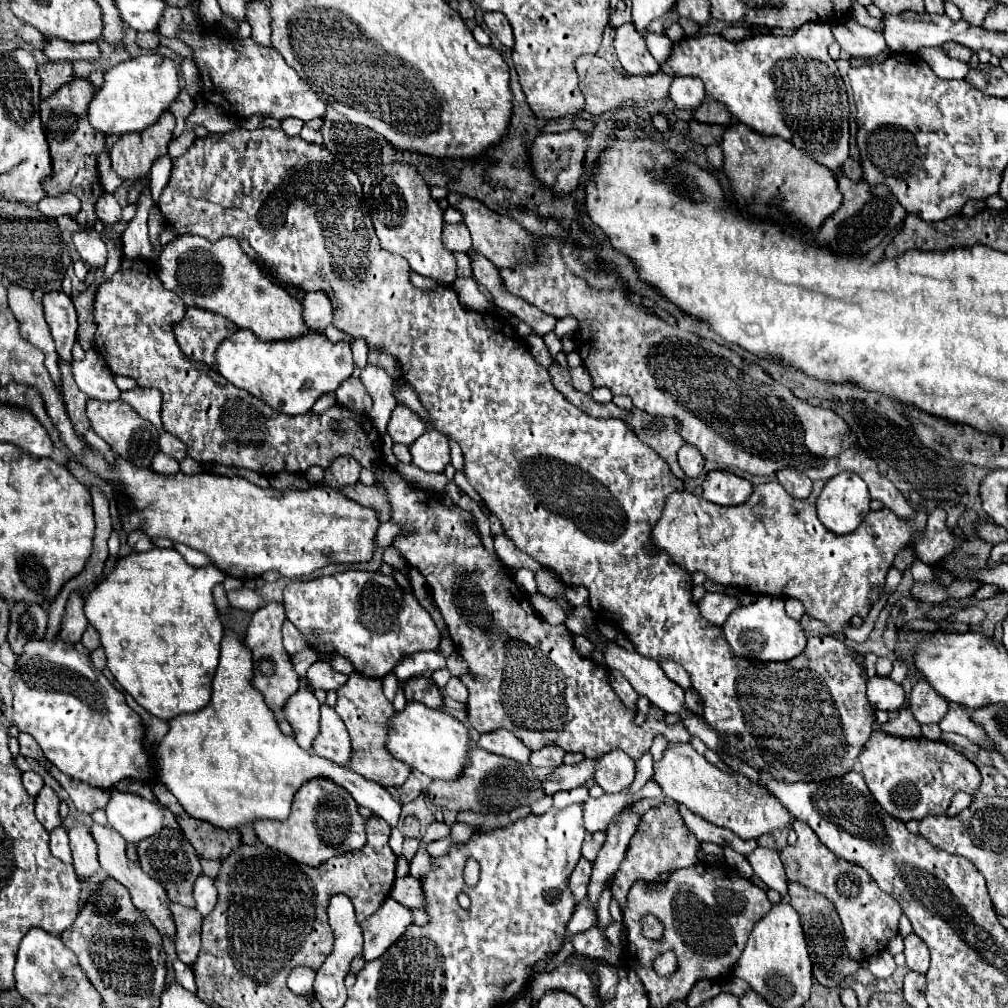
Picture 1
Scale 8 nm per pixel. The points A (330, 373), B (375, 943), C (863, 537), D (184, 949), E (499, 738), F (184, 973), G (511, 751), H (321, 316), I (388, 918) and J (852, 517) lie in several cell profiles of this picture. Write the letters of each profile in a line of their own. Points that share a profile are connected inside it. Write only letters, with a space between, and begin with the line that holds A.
A
B I
C
D
E G
F
H
J

